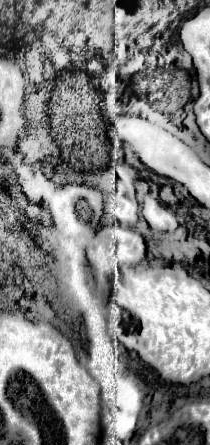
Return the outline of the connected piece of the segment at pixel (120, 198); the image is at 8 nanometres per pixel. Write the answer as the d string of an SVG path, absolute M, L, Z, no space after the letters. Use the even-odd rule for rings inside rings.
M117 186L117 190L107 198L105 212L109 212L121 226L135 226L139 220L139 202L135 198L133 186Z

